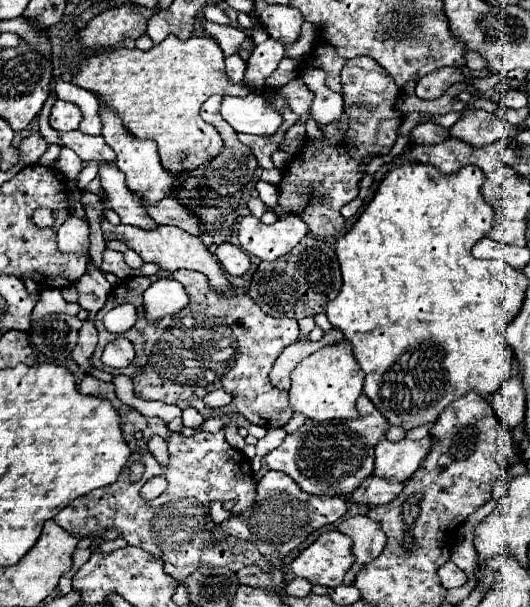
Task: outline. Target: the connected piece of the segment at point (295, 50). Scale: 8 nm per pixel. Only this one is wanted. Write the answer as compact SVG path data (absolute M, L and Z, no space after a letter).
M304 23L302 29L300 29L298 41L286 47L286 57L290 57L290 59L302 59L302 57L306 57L312 51L312 47L316 45L316 37L318 37L316 27L312 23Z

